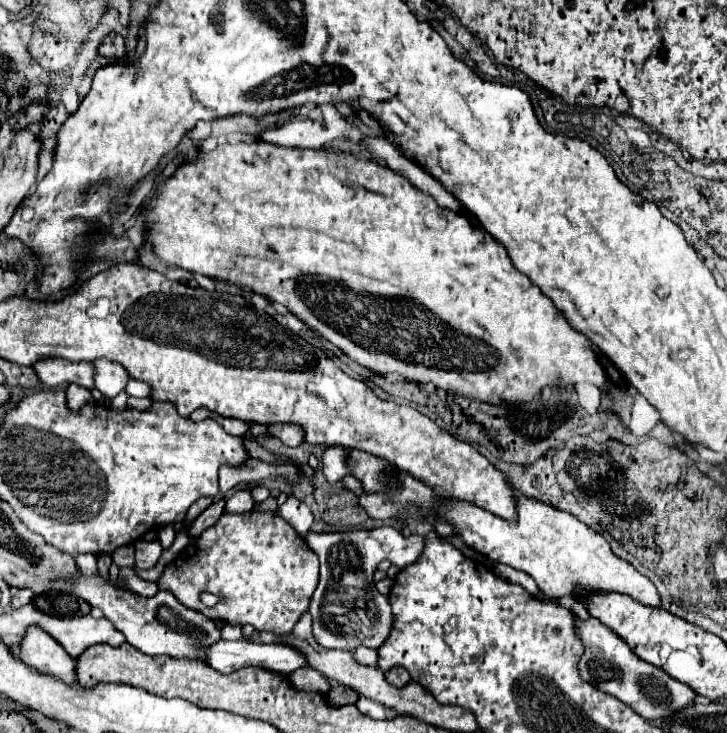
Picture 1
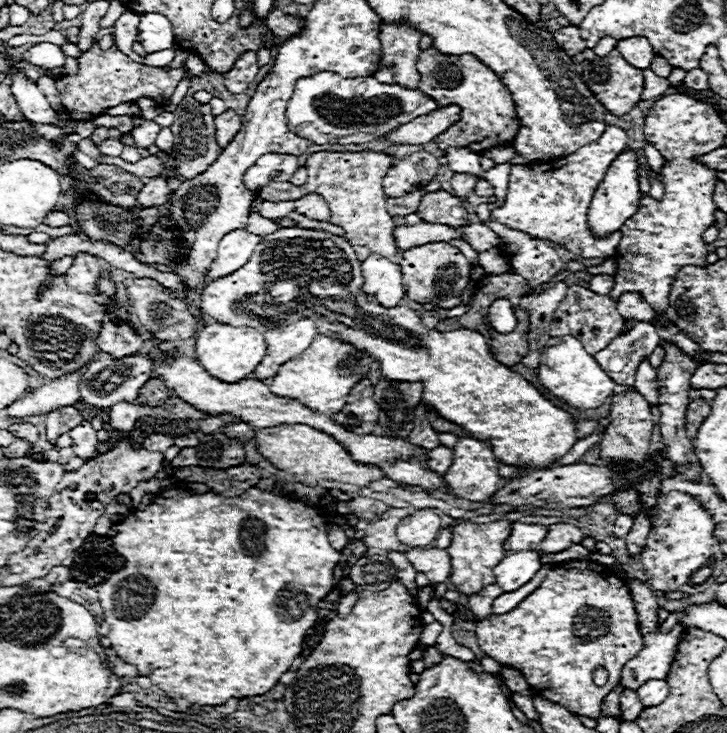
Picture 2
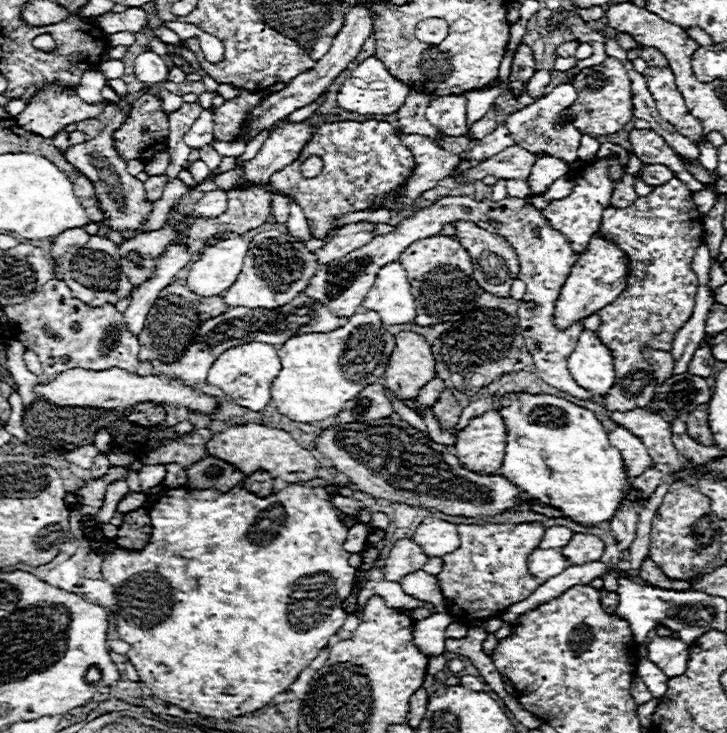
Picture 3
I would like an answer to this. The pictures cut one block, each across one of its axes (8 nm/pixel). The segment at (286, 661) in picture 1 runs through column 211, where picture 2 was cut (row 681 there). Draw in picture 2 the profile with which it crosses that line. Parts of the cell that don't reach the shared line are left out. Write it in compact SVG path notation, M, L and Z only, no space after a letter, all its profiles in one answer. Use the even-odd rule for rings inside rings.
M666 678L644 682L644 684L636 690L636 694L638 694L638 698L640 698L640 702L642 702L644 708L662 704L664 698L668 696L668 684L666 684Z

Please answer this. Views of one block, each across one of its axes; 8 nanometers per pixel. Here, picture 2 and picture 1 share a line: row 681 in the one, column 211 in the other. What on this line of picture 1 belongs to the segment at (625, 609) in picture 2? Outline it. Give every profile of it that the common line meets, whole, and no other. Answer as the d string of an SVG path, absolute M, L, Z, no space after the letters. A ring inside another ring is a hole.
M250 510L242 514L222 512L218 522L206 528L198 538L182 550L182 554L164 566L160 578L156 580L158 590L168 590L184 606L202 612L210 620L222 620L232 626L252 624L258 632L272 632L276 636L288 634L302 612L308 610L310 596L318 584L318 556L308 548L308 544L292 530L292 526L274 512ZM210 592L218 596L218 604L208 608L200 604L198 594Z

